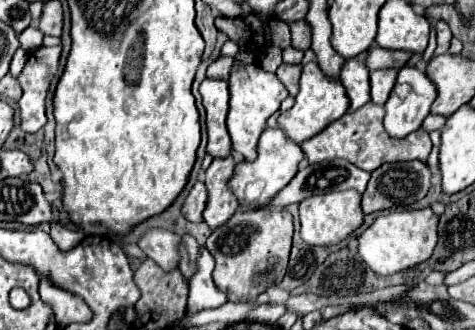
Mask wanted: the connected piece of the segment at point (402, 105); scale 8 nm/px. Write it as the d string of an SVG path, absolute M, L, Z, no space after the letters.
M402 68L394 90L390 92L384 118L384 128L392 138L404 138L422 126L422 120L430 114L430 106L436 98L436 86L428 76L416 68Z

